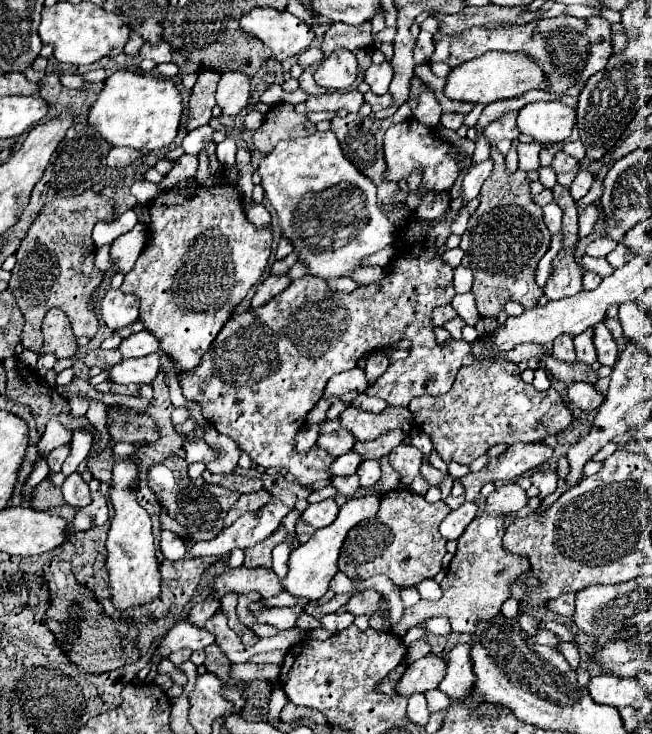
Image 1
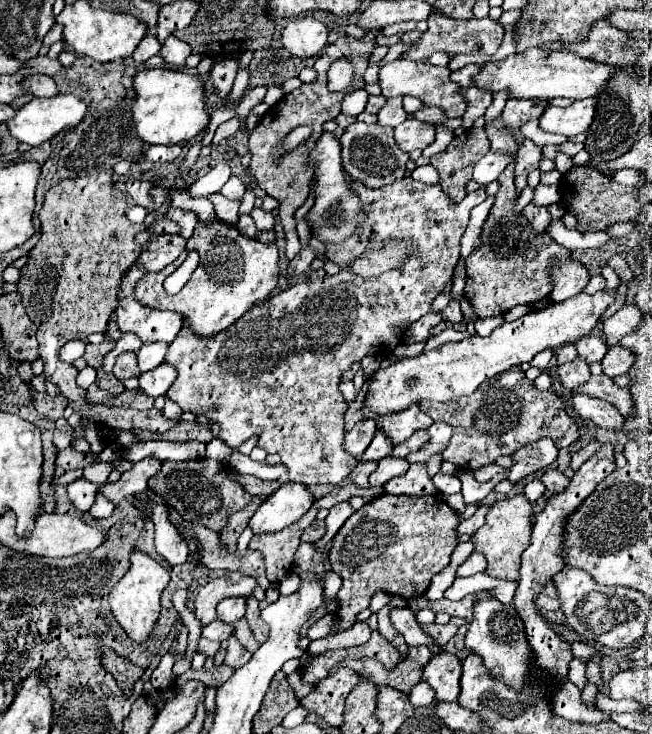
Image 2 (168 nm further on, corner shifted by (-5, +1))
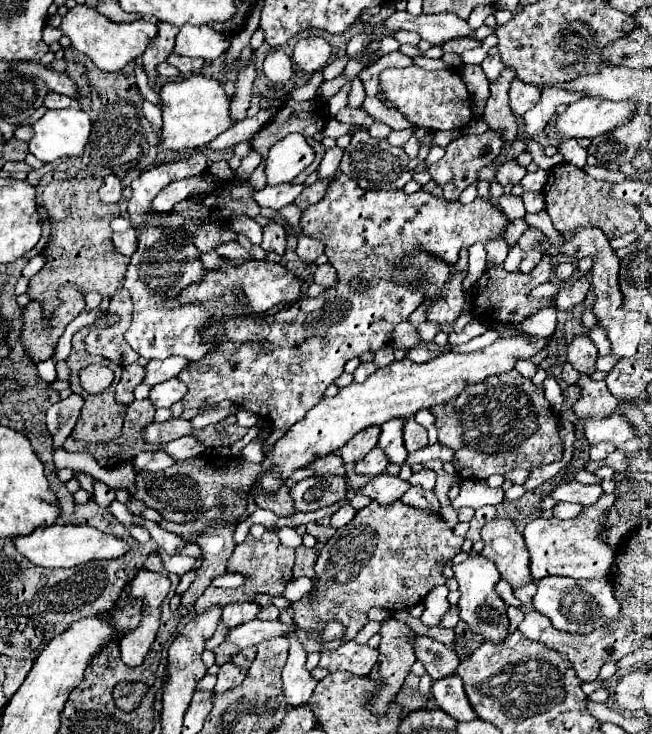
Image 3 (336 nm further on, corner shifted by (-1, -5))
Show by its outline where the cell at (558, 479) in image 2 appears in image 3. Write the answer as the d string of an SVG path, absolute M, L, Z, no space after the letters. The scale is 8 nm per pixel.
M569 481L559 485L551 497L555 501L573 501L573 503L581 503L581 505L593 505L597 503L597 499L603 495L601 485L583 485L579 481Z

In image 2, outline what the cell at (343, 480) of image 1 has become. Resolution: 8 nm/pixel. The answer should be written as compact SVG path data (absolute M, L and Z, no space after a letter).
M359 463L353 471L351 471L351 475L349 475L349 479L353 481L353 485L357 485L357 487L369 487L369 475L375 471L375 467L377 467L377 463Z

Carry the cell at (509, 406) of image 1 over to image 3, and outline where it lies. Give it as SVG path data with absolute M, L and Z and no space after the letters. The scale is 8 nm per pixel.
M515 369L469 385L457 399L435 405L431 411L437 417L439 443L455 451L453 465L461 479L485 481L493 473L505 475L515 467L531 471L563 457L559 417L547 403L543 387L533 385Z

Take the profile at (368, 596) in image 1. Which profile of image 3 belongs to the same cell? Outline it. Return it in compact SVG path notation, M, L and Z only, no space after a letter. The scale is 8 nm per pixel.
M417 637L415 639L415 653L417 659L425 665L427 673L433 677L433 681L455 675L459 667L459 657L443 643L437 643L429 637Z

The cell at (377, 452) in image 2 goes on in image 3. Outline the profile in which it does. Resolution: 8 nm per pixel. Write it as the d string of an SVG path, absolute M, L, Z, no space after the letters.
M391 419L381 425L379 435L379 447L383 447L385 455L391 459L391 463L405 463L407 449L403 445L403 425L407 419Z

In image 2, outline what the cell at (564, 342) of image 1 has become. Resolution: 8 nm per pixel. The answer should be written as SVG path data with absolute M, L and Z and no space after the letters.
M579 355L573 361L567 361L567 363L559 365L557 373L559 373L561 383L567 389L575 389L577 385L583 385L587 381L587 377L591 375L587 361L583 361L583 357L579 357Z

